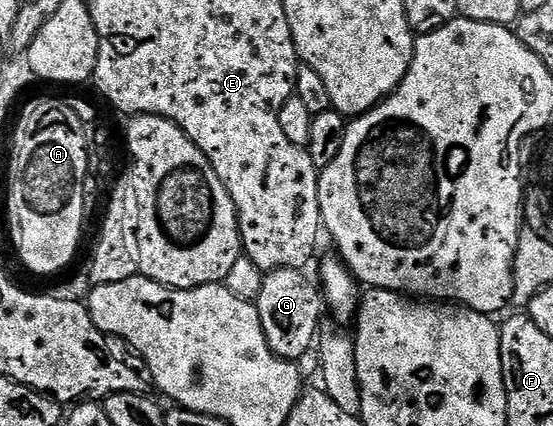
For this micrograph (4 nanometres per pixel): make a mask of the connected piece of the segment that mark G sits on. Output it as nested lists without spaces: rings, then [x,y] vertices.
[[[274,269],[265,276],[262,291],[254,303],[262,319],[262,331],[270,351],[287,361],[297,362],[308,348],[315,346],[322,324],[322,293],[304,278],[299,269]]]

